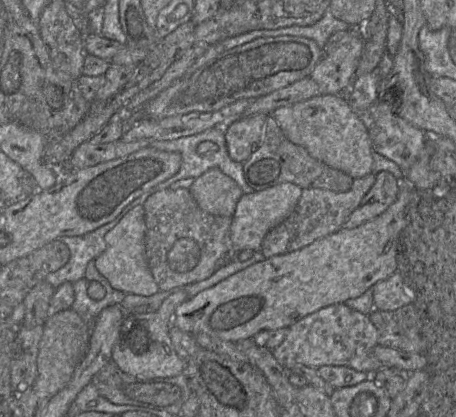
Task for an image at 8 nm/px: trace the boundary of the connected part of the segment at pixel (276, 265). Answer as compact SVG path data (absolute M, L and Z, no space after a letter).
M401 184L397 200L378 217L356 228L342 228L298 250L256 262L187 298L175 308L171 325L191 335L203 332L238 342L261 331L288 328L323 307L361 296L398 270L398 238L406 226L406 207L414 190L410 184Z

